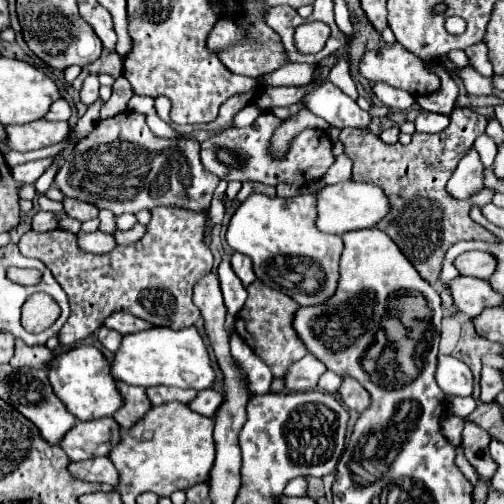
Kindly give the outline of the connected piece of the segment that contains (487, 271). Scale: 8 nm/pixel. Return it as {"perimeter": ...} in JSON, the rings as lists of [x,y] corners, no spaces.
{"perimeter":[[[464,252],[456,258],[454,266],[462,276],[488,280],[496,268],[496,260],[486,252]]]}

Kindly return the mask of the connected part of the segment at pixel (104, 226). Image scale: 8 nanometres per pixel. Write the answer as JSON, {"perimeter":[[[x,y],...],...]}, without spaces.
{"perimeter":[[[100,210],[98,218],[100,218],[100,230],[104,230],[108,234],[112,234],[116,230],[116,226],[114,226],[114,214],[110,210]]]}

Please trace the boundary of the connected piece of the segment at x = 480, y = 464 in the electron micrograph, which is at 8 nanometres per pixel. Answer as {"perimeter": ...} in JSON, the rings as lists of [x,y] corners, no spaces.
{"perimeter":[[[472,422],[464,424],[462,448],[464,448],[466,460],[476,468],[476,472],[480,474],[482,480],[490,480],[496,472],[496,462],[488,454],[490,440],[492,440],[492,436],[486,430],[478,428]]]}

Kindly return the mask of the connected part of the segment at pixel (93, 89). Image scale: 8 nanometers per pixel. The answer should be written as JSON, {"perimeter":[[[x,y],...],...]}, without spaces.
{"perimeter":[[[88,76],[82,84],[82,90],[80,90],[80,100],[84,104],[92,104],[96,98],[98,98],[98,76]]]}

